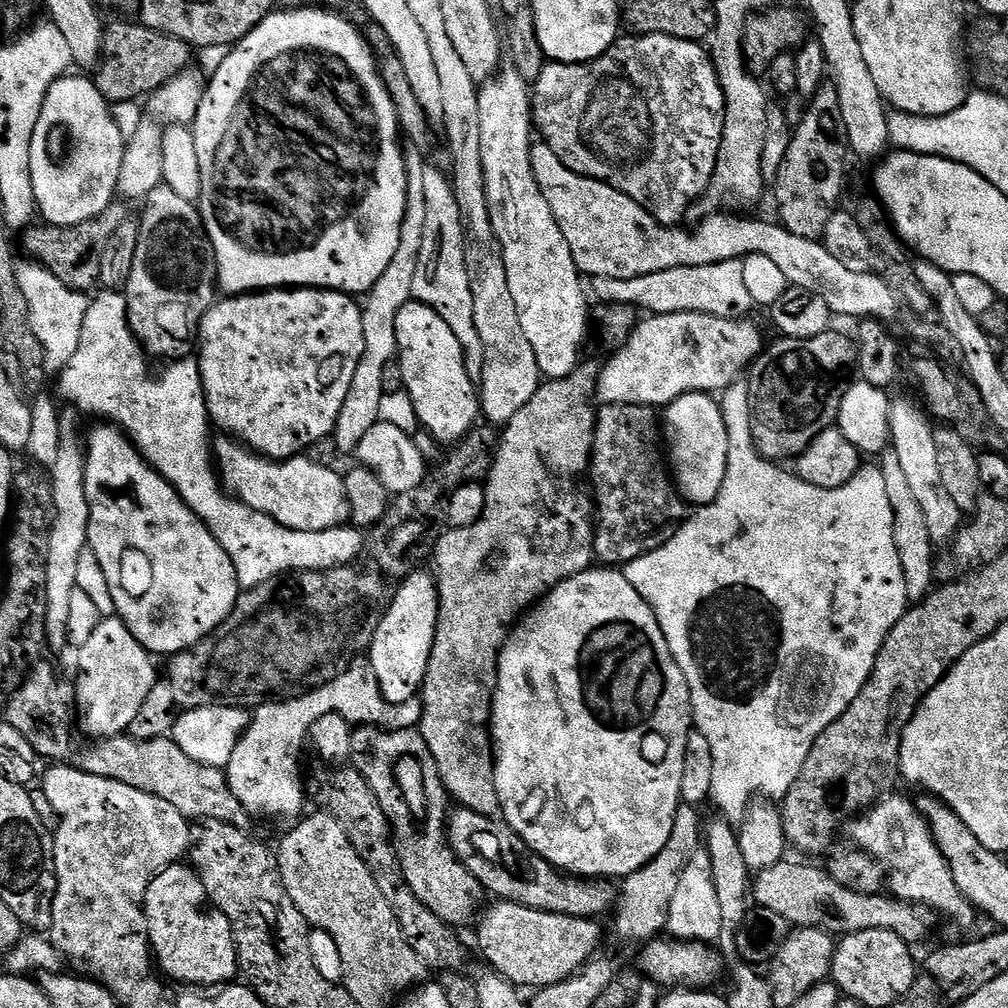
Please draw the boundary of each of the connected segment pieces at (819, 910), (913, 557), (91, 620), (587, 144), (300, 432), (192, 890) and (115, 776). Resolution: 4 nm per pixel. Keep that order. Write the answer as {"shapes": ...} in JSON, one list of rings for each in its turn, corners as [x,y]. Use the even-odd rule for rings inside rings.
{"shapes":[[[[785,858],[780,863],[764,868],[754,876],[754,900],[759,907],[774,910],[774,914],[782,914],[789,926],[797,928],[822,928],[829,934],[847,934],[862,930],[890,930],[896,932],[909,946],[917,946],[932,932],[933,909],[924,904],[914,904],[911,900],[897,900],[891,894],[858,894],[842,886],[842,882],[834,882],[830,874],[823,867],[815,868],[815,863],[791,864],[791,859]]],[[[891,450],[879,457],[878,467],[886,481],[886,494],[890,501],[890,510],[894,510],[894,546],[898,546],[898,558],[902,562],[902,578],[906,578],[906,594],[909,601],[919,602],[933,591],[932,579],[938,576],[938,556],[935,556],[934,545],[930,538],[930,529],[926,526],[926,514],[916,499],[906,479],[902,465],[898,463],[898,454]]],[[[67,407],[63,409],[60,414],[60,432],[61,432],[61,440],[60,446],[58,448],[58,457],[56,459],[56,464],[52,466],[50,469],[50,483],[52,486],[52,501],[54,502],[55,510],[53,512],[52,518],[52,526],[51,526],[51,534],[50,534],[50,549],[49,549],[49,557],[47,558],[47,570],[46,570],[46,582],[44,583],[42,589],[42,595],[44,597],[44,604],[46,606],[46,642],[49,647],[52,646],[64,646],[68,642],[68,631],[70,632],[70,642],[75,649],[82,647],[82,645],[86,644],[87,639],[90,638],[91,634],[98,628],[101,624],[104,617],[101,614],[101,611],[98,610],[98,606],[95,605],[93,601],[85,593],[83,593],[82,589],[77,587],[77,578],[78,578],[78,566],[83,563],[83,558],[87,551],[88,545],[88,532],[89,532],[89,518],[90,518],[90,509],[89,509],[89,499],[86,498],[85,492],[85,468],[86,468],[86,450],[84,447],[84,442],[82,439],[82,432],[80,436],[80,419],[81,415],[79,411],[75,407]]],[[[624,34],[611,44],[596,60],[587,64],[558,64],[545,63],[542,74],[534,81],[530,88],[532,102],[532,119],[537,133],[542,135],[543,143],[554,150],[556,157],[570,170],[579,176],[589,176],[603,184],[614,186],[614,190],[622,190],[626,198],[632,198],[638,206],[646,209],[660,224],[676,226],[688,212],[688,207],[695,205],[704,191],[708,188],[710,178],[714,175],[714,166],[718,162],[718,150],[722,146],[724,133],[724,95],[722,86],[718,82],[718,74],[712,65],[709,49],[703,43],[682,38],[670,38],[666,34],[650,34],[649,36],[634,36]]],[[[294,288],[291,290],[265,290],[243,296],[217,299],[212,309],[202,318],[198,337],[200,377],[204,387],[209,421],[215,427],[217,424],[221,433],[240,441],[244,447],[252,449],[261,456],[268,457],[269,460],[290,460],[294,456],[307,453],[312,444],[320,439],[331,437],[335,433],[338,414],[342,414],[342,402],[346,402],[346,393],[350,391],[350,382],[354,382],[354,370],[358,370],[358,362],[362,358],[363,349],[362,312],[352,301],[351,295],[318,288]]],[[[183,863],[162,870],[150,882],[144,896],[144,917],[148,919],[148,941],[152,943],[155,963],[172,980],[184,980],[188,986],[215,986],[235,981],[238,976],[236,939],[226,914],[210,903],[199,876]]],[[[125,734],[111,736],[108,740],[88,742],[77,754],[74,764],[86,774],[110,778],[114,782],[134,786],[134,790],[154,794],[162,798],[162,802],[170,802],[170,806],[174,806],[174,810],[178,810],[178,814],[182,814],[189,822],[217,820],[232,824],[236,828],[249,827],[249,814],[240,805],[238,798],[234,798],[227,775],[214,766],[194,762],[194,758],[185,754],[171,738],[136,740]]]]}

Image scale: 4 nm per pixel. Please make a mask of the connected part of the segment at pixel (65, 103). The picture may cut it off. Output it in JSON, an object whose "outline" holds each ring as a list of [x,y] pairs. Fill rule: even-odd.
{"outline":[[[65,74],[55,80],[46,94],[46,102],[42,106],[42,114],[38,114],[38,122],[34,126],[34,134],[30,142],[30,178],[34,182],[34,198],[39,215],[45,216],[49,225],[57,228],[69,228],[92,220],[106,206],[113,203],[118,192],[118,174],[122,170],[122,158],[126,143],[125,133],[120,133],[116,120],[112,117],[113,109],[104,95],[98,91],[91,79],[83,80],[80,76]],[[55,124],[62,124],[71,139],[71,155],[67,155],[62,166],[46,162],[45,137]]]}

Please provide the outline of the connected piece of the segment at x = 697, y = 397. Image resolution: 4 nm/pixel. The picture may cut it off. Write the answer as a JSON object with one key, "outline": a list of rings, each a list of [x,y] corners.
{"outline":[[[691,392],[682,394],[682,398],[667,405],[662,412],[662,440],[666,445],[666,460],[670,465],[670,475],[681,500],[692,506],[703,506],[714,502],[714,498],[718,498],[722,490],[728,465],[728,427],[723,421],[723,410],[717,397],[706,392]]]}

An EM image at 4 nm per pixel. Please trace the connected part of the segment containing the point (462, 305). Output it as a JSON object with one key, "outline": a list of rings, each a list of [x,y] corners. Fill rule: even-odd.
{"outline":[[[428,166],[422,178],[422,191],[426,194],[426,230],[422,234],[422,254],[418,274],[414,274],[412,295],[446,318],[446,326],[450,326],[458,342],[462,342],[466,370],[478,378],[482,374],[484,351],[482,338],[478,338],[478,330],[474,326],[474,298],[470,294],[470,278],[466,274],[464,231],[451,179],[434,166]]]}

